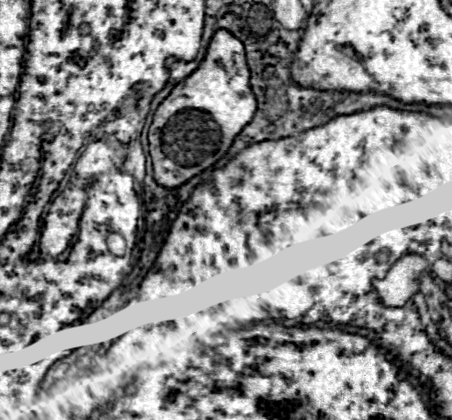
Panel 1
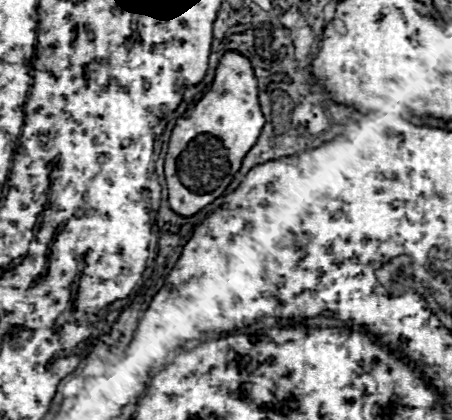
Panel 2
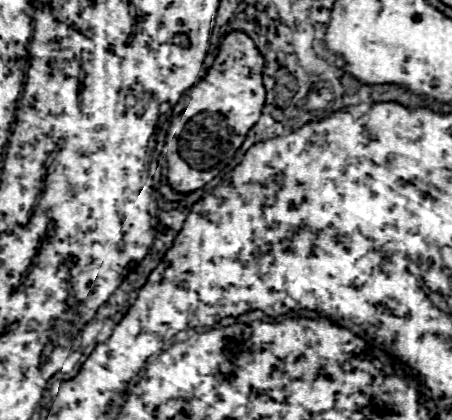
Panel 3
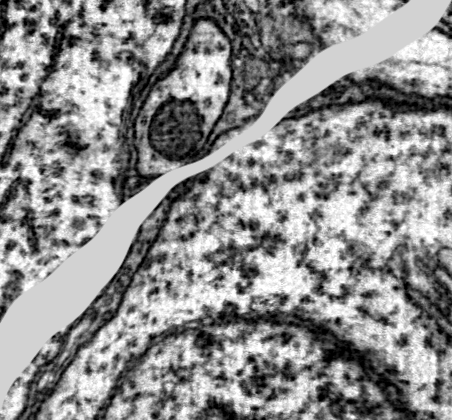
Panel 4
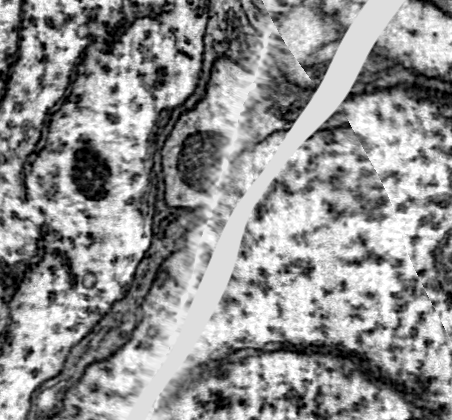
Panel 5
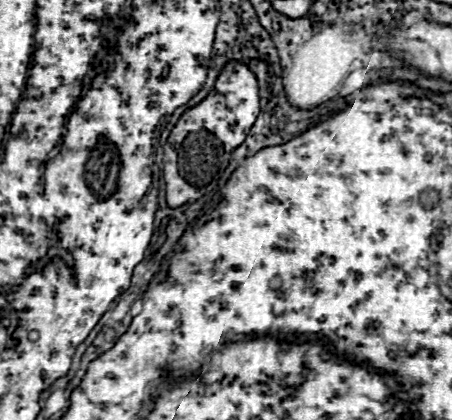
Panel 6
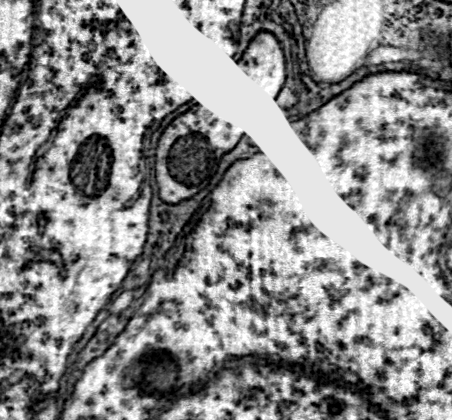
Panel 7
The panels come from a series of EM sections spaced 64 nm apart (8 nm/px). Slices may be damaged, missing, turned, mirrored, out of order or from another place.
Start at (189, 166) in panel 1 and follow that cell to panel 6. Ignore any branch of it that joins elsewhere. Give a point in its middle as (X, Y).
(197, 155)

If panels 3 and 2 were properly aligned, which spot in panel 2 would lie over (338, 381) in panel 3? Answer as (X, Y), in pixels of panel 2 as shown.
(349, 393)

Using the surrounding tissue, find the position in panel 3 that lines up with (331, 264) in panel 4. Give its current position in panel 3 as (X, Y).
(352, 262)

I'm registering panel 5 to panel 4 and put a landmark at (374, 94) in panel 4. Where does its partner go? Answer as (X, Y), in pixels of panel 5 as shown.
(402, 87)

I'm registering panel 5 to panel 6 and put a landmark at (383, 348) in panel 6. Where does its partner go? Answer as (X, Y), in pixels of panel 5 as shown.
(405, 373)

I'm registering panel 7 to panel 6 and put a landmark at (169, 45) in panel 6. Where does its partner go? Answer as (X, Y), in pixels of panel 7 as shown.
(197, 17)

